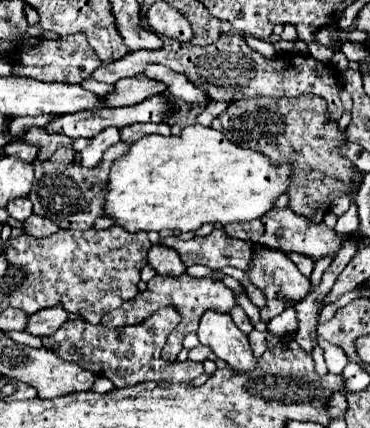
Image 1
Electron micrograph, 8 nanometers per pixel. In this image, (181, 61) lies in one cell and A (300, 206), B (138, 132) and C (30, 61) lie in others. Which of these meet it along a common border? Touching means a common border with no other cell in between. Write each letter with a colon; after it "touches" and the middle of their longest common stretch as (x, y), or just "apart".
A: touches (324, 100)
B: apart
C: touches (94, 69)

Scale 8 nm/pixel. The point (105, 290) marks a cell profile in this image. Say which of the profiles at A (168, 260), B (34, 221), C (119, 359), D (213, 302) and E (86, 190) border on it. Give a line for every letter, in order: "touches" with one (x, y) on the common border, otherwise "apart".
A: touches (146, 254)
B: touches (38, 237)
C: touches (89, 323)
D: touches (117, 307)
E: touches (75, 229)

